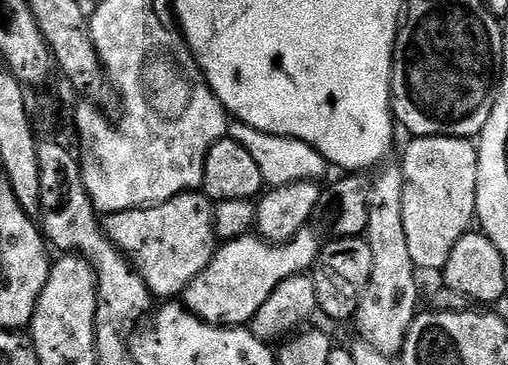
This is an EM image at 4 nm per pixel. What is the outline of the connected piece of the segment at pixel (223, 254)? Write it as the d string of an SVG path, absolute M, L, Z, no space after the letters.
M255 234L240 240L228 240L215 249L215 256L191 285L185 289L181 300L188 312L207 324L220 326L247 326L265 306L265 298L285 282L285 278L298 276L304 271L303 252L298 243L272 244Z

